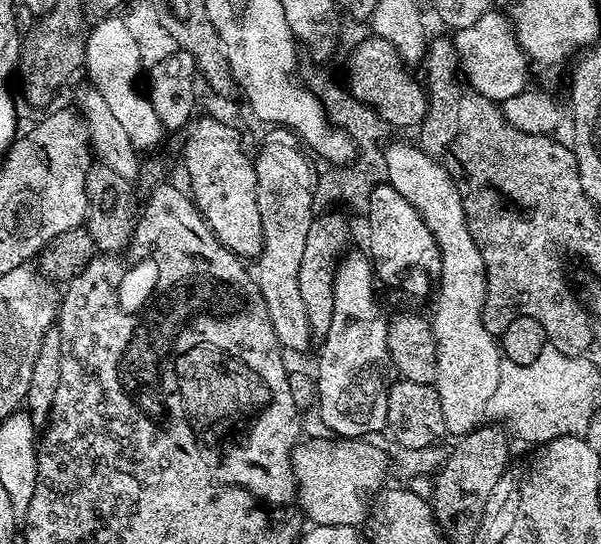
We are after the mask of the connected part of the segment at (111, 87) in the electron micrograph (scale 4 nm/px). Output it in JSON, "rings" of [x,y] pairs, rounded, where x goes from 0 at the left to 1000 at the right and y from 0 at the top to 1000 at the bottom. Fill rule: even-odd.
{"rings":[[[206,29],[175,31],[161,48],[156,44],[146,55],[138,119],[141,127],[148,125],[148,134],[155,140],[153,154],[178,182],[180,195],[218,252],[223,270],[230,278],[258,276],[255,272],[273,256],[278,237],[270,230],[265,211],[258,211],[258,197],[251,197],[243,165],[238,162],[231,81],[208,48]]]}

